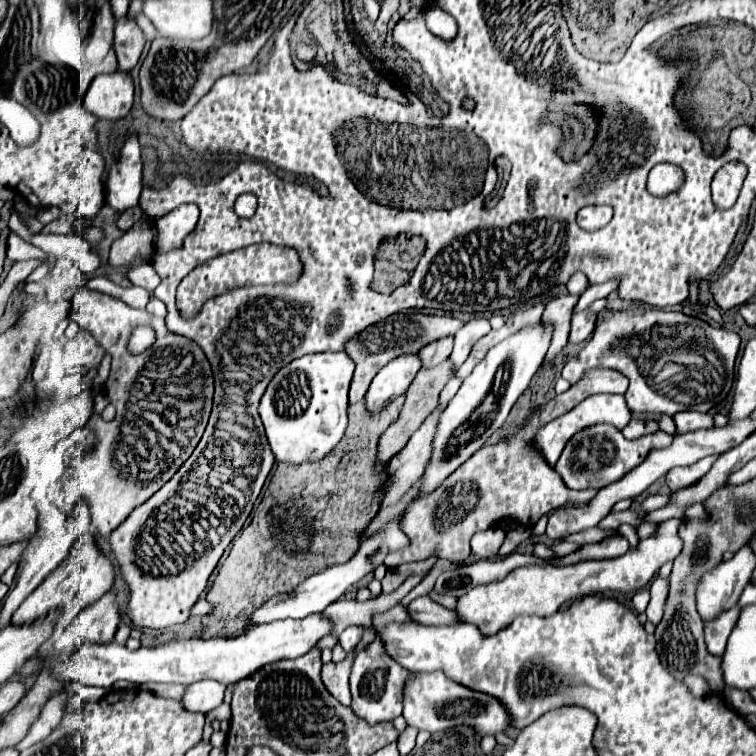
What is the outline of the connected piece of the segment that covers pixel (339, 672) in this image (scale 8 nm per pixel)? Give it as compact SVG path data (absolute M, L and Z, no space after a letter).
M352 655L340 665L328 663L322 667L322 681L332 697L336 697L342 705L350 705L350 689L348 689L348 675L352 667Z

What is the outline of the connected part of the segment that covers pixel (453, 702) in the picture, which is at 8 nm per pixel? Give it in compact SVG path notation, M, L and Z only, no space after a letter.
M440 671L414 673L404 685L402 705L404 705L402 715L408 721L408 725L414 725L414 727L430 731L430 733L444 731L454 725L466 723L466 725L472 725L480 735L494 735L498 731L504 731L510 721L506 709L498 701L494 701L494 697L472 691L468 687L462 687L460 683L450 681Z

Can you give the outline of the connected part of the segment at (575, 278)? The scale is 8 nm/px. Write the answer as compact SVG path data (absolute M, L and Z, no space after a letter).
M576 271L576 273L568 279L568 283L566 283L566 289L568 289L570 293L582 293L586 287L588 287L588 279L586 279L586 275L580 273L580 271Z

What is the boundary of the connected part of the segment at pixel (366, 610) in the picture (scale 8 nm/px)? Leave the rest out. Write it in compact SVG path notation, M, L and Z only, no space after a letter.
M420 573L420 575L410 575L402 585L400 589L396 589L394 593L390 595L380 595L378 599L372 599L372 601L354 601L354 599L338 599L334 605L328 605L326 613L322 613L322 617L330 617L330 621L338 621L338 625L372 625L372 615L378 613L378 611L386 611L388 607L396 605L410 589L414 589L424 577L428 575L426 573Z

